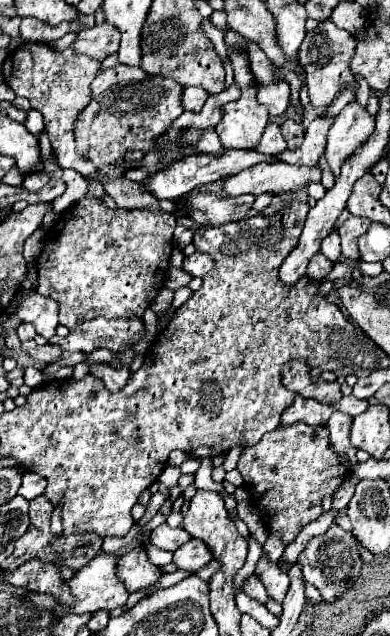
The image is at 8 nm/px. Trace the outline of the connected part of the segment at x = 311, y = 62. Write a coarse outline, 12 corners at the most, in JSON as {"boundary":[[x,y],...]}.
{"boundary":[[330,19],[300,45],[310,103],[326,109],[344,89],[356,37]]}

